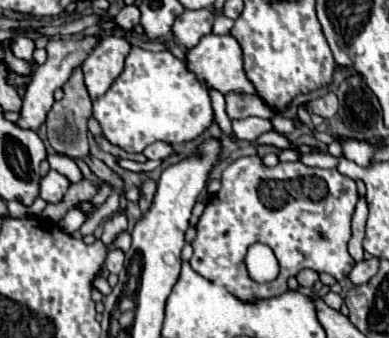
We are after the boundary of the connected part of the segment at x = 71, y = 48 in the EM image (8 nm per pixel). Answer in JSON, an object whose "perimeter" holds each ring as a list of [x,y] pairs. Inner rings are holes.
{"perimeter":[[[86,37],[86,39],[82,39],[82,41],[62,41],[62,39],[52,39],[52,41],[48,41],[48,45],[46,45],[48,61],[46,61],[44,65],[36,67],[38,71],[34,73],[30,85],[26,87],[24,105],[22,105],[22,109],[20,109],[20,119],[16,121],[18,127],[30,129],[30,131],[38,131],[38,129],[40,129],[40,125],[46,121],[46,113],[48,113],[48,111],[52,109],[52,105],[54,105],[54,91],[56,91],[58,87],[62,87],[62,85],[68,81],[72,69],[78,67],[78,65],[82,65],[82,61],[86,59],[86,55],[88,55],[94,47],[96,47],[96,39],[94,39],[94,37]]]}

